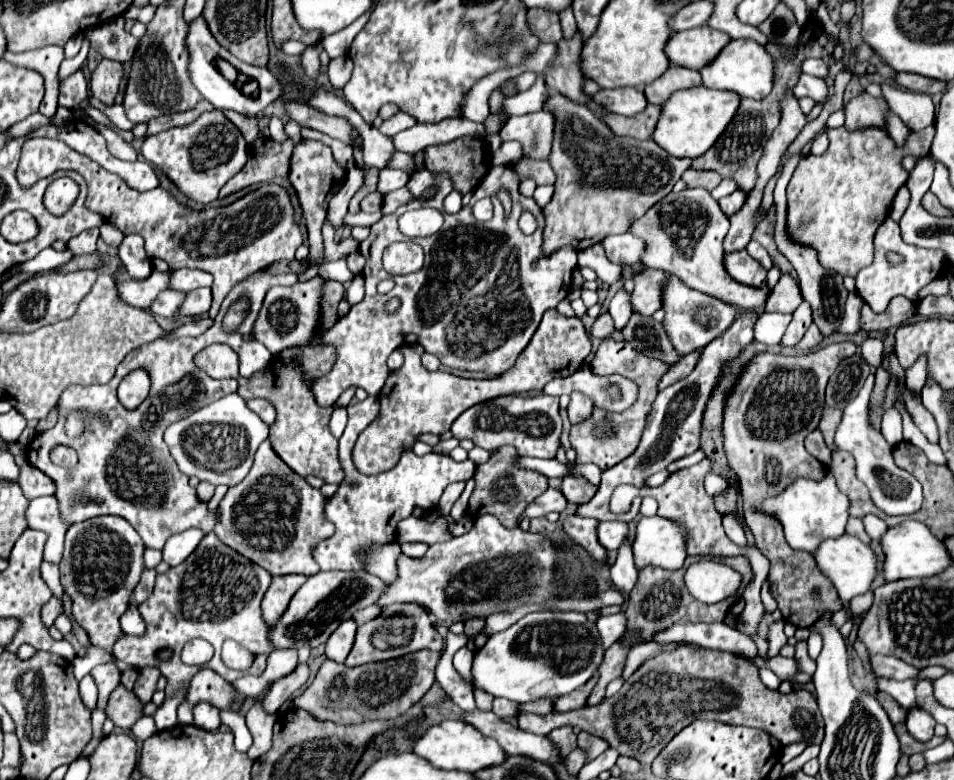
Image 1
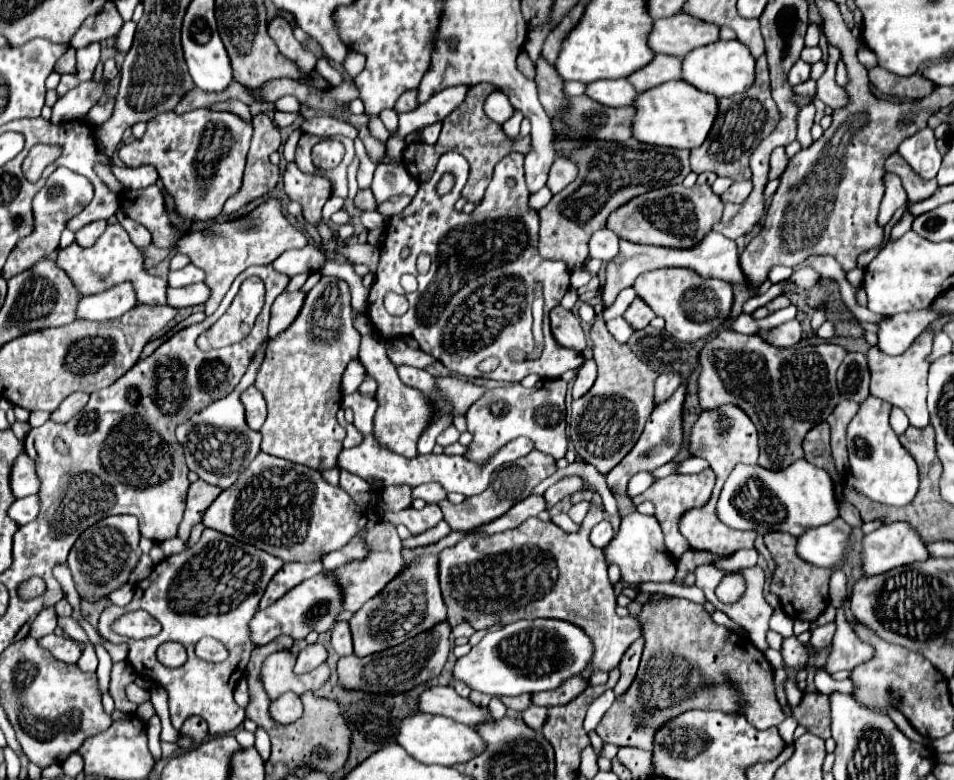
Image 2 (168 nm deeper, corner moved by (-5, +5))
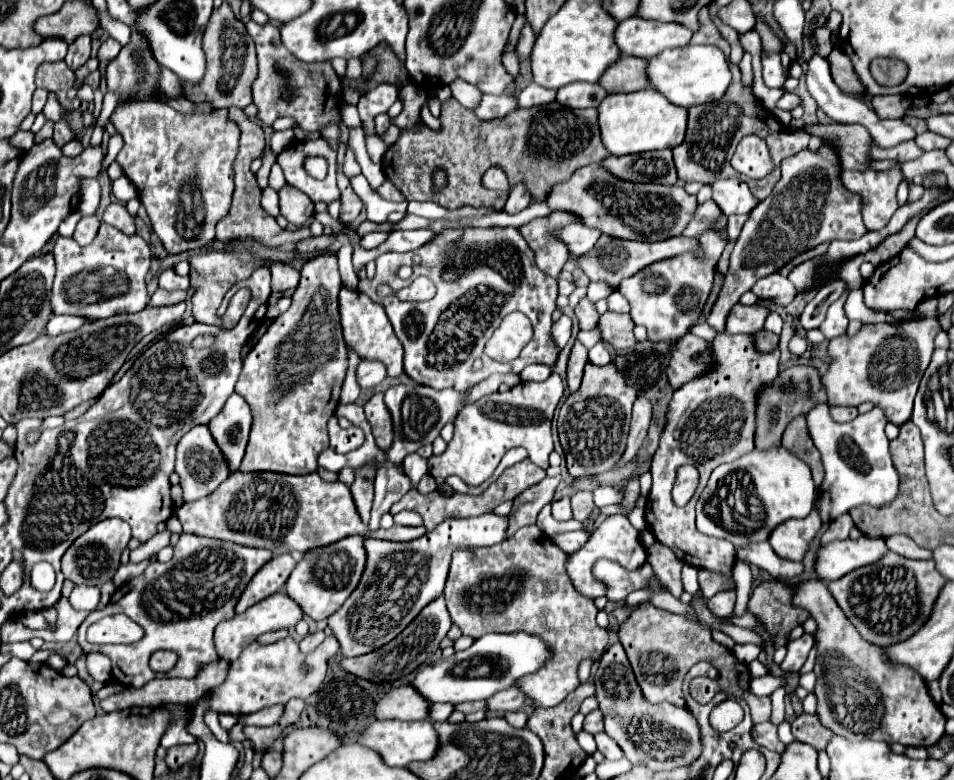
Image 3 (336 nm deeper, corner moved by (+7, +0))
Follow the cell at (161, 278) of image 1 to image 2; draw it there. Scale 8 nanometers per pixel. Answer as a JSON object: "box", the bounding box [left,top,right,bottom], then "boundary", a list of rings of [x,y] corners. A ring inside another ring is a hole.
{"box":[76,283,136,321],"boundary":[[[122,283],[120,287],[112,287],[100,295],[82,297],[78,301],[76,319],[88,321],[106,321],[124,315],[128,309],[136,305],[136,295],[130,283]]]}

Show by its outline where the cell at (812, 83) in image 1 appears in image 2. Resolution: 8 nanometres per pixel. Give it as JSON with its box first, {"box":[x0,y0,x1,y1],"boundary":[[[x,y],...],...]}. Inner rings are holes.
{"box":[788,59,810,85],"boundary":[[[798,59],[792,69],[788,71],[788,83],[790,85],[798,85],[798,83],[804,83],[810,79],[810,63]]]}

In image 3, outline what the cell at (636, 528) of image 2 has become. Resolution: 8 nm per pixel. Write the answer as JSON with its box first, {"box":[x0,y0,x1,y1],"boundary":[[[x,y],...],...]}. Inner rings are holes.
{"box":[568,516,646,598],"boundary":[[[608,516],[592,534],[590,540],[568,558],[568,576],[572,578],[576,590],[588,598],[598,598],[604,596],[604,584],[600,584],[600,580],[596,580],[596,576],[592,576],[592,564],[596,564],[596,560],[606,558],[606,560],[616,560],[622,568],[628,568],[630,572],[640,568],[640,564],[646,562],[646,548],[640,540],[638,530],[630,524],[630,520],[626,516]]]}

